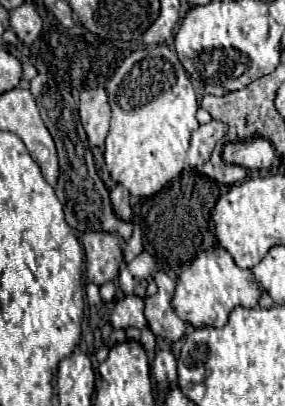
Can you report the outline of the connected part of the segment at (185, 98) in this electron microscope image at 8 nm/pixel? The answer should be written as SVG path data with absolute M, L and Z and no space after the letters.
M159 44L131 52L111 76L107 84L107 94L111 106L111 128L105 138L105 164L111 172L111 178L125 186L131 196L153 196L167 182L181 174L189 150L191 132L199 126L195 118L199 106L193 84L185 68L181 66L175 50L167 44Z

